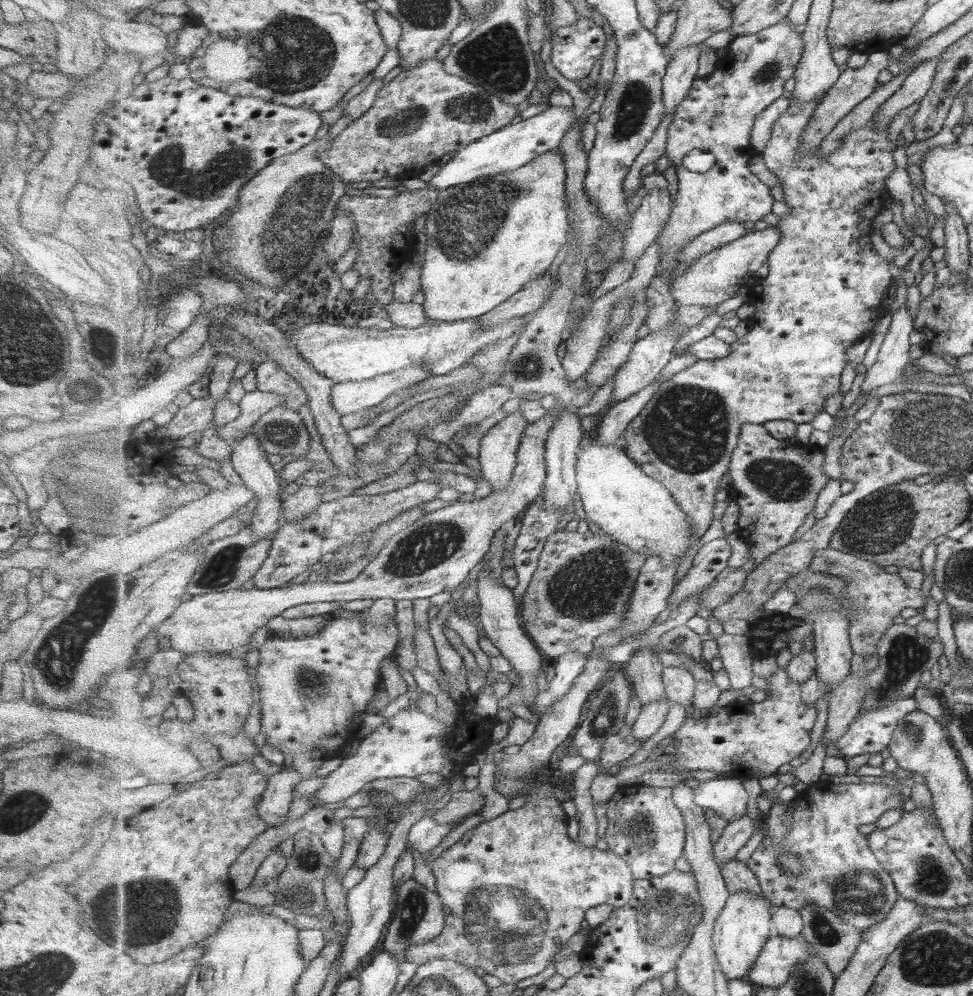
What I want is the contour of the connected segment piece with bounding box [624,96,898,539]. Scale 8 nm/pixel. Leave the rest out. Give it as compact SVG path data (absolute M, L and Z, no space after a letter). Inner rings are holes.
M824 96L817 97L809 101L801 101L801 99L792 99L791 106L787 109L787 113L783 114L775 125L773 125L773 133L771 139L767 142L765 151L760 154L764 159L766 166L774 173L780 181L780 187L784 193L784 202L786 202L791 211L780 216L781 220L775 226L781 232L781 242L777 243L777 247L771 252L768 262L768 274L761 280L756 280L751 286L751 295L747 302L757 308L757 312L747 318L746 322L751 324L751 328L745 336L737 339L731 346L731 354L721 358L721 360L697 360L692 366L681 371L669 380L664 381L661 388L655 392L655 396L643 408L643 412L629 424L629 428L625 431L624 440L626 442L626 452L634 460L637 461L649 476L654 480L666 486L672 493L674 500L680 504L680 508L685 512L687 523L690 525L693 539L700 539L711 526L713 522L713 508L715 508L715 496L719 490L719 482L721 478L727 474L730 469L733 451L736 450L740 441L741 428L746 426L753 426L754 424L764 425L765 422L771 420L791 420L797 424L810 423L815 419L819 412L825 411L825 401L833 393L839 391L841 386L841 374L845 370L845 364L849 362L847 357L847 350L853 346L857 341L863 339L868 333L873 330L873 326L879 322L881 316L889 313L888 310L882 306L883 297L887 295L889 287L894 282L893 274L889 270L889 263L887 259L883 258L881 254L877 254L871 242L871 224L873 224L874 216L880 210L888 206L887 178L893 174L895 170L895 160L893 160L893 152L897 150L896 142L889 140L889 127L887 129L877 129L877 114L869 119L867 125L861 129L853 129L849 131L844 138L840 140L840 146L828 154L828 158L822 158L821 146L816 148L814 155L802 154L802 139L804 138L805 128L809 126L809 122L813 119L813 114L819 106L819 102L823 100Z

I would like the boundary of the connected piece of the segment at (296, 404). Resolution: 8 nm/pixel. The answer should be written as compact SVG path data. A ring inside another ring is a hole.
M265 360L255 369L257 388L261 392L273 392L285 397L284 406L298 410L301 405L308 405L310 400L305 388L273 360Z

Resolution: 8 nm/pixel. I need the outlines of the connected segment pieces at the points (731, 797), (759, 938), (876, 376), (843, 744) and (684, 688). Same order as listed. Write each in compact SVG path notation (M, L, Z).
M710 779L700 782L693 788L695 802L704 809L717 811L727 821L747 815L747 804L751 800L749 792L743 787L743 781L733 779Z
M737 891L730 893L725 908L721 911L714 928L715 948L723 973L728 980L743 980L750 974L750 969L756 963L764 950L765 943L776 935L773 924L772 909L774 904L759 893Z
M909 308L895 311L892 322L880 347L877 359L865 372L865 378L861 385L861 395L866 395L870 390L879 388L883 384L896 382L909 362L909 348L911 348L911 332L915 329L913 314Z
M909 695L889 705L867 709L849 725L847 734L837 739L835 747L843 758L887 748L901 720L918 708L915 695Z
M683 666L665 667L663 671L663 680L666 686L666 694L671 703L678 703L686 708L694 707L693 695L697 680L695 676L683 668Z

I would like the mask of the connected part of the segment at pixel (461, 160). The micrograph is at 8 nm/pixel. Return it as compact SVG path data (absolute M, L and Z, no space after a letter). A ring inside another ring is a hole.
M549 106L545 111L512 124L461 148L437 174L431 178L439 190L477 181L483 177L493 177L507 171L515 171L542 156L545 152L556 150L565 137L571 123L575 121L574 106Z

